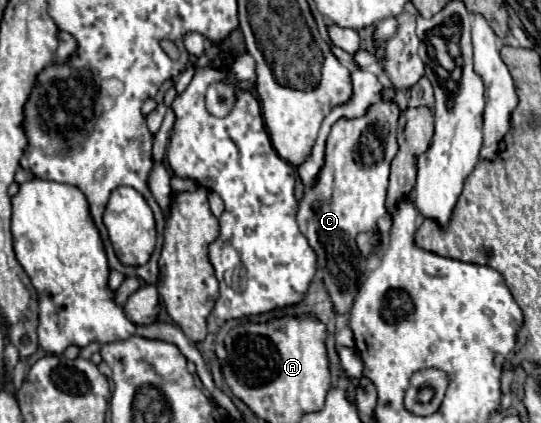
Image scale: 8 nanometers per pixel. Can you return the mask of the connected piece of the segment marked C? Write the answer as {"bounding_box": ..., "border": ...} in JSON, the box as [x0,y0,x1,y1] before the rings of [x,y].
{"bounding_box":[298,89,400,315],"border":[[[386,89],[384,101],[370,107],[364,117],[340,119],[332,125],[326,139],[324,165],[316,183],[304,189],[304,195],[298,201],[298,227],[316,251],[318,269],[322,269],[328,297],[338,315],[352,309],[362,285],[360,277],[366,271],[366,259],[358,251],[356,237],[362,231],[374,229],[378,219],[386,215],[388,173],[390,161],[398,151],[396,121],[400,117],[400,109],[390,101],[390,97],[392,89]]]}

